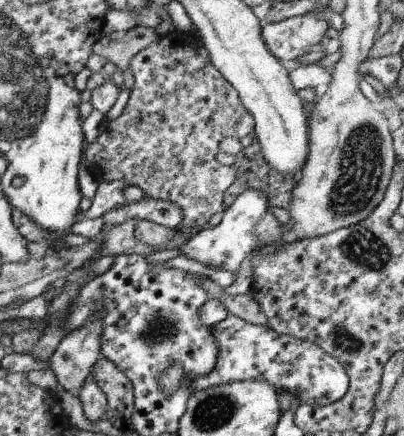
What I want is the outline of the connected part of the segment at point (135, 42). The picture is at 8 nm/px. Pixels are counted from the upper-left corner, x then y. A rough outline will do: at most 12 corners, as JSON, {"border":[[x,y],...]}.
{"border":[[129,28],[109,41],[101,35],[92,53],[121,73],[133,55],[159,39],[155,29]]}

